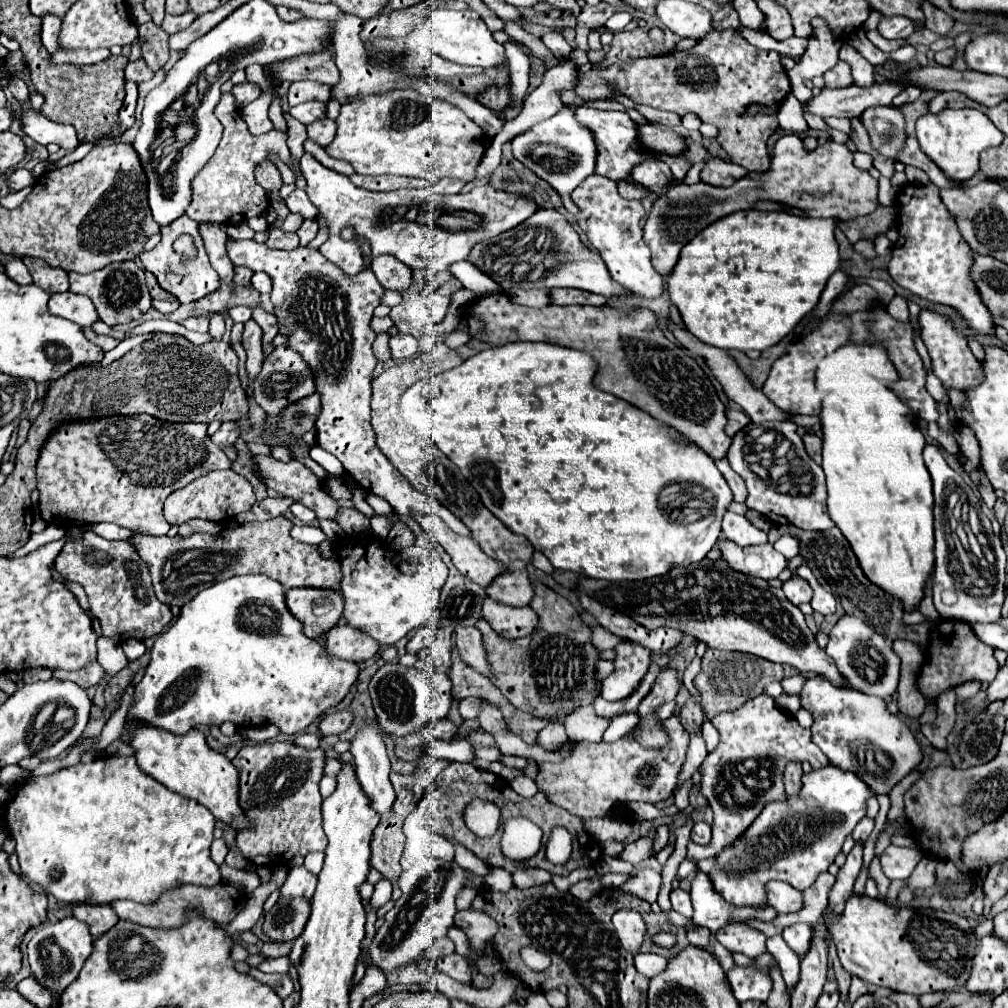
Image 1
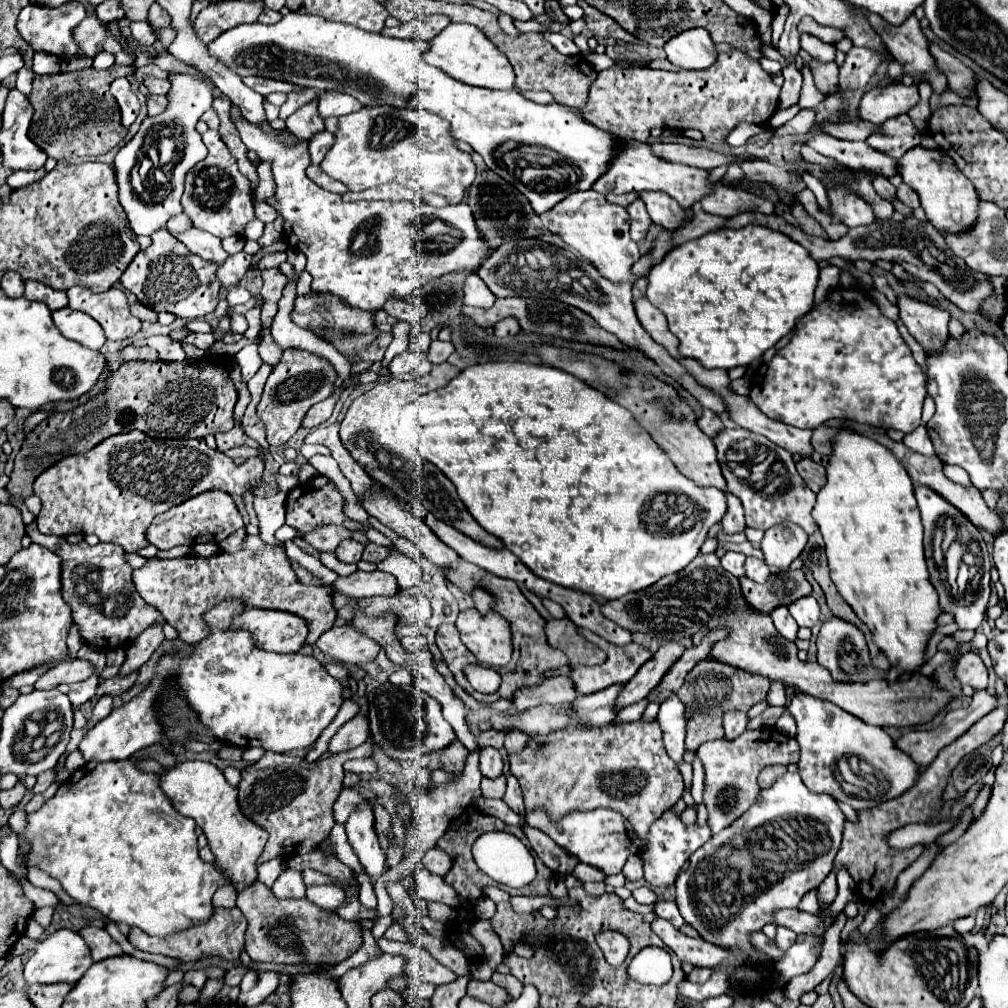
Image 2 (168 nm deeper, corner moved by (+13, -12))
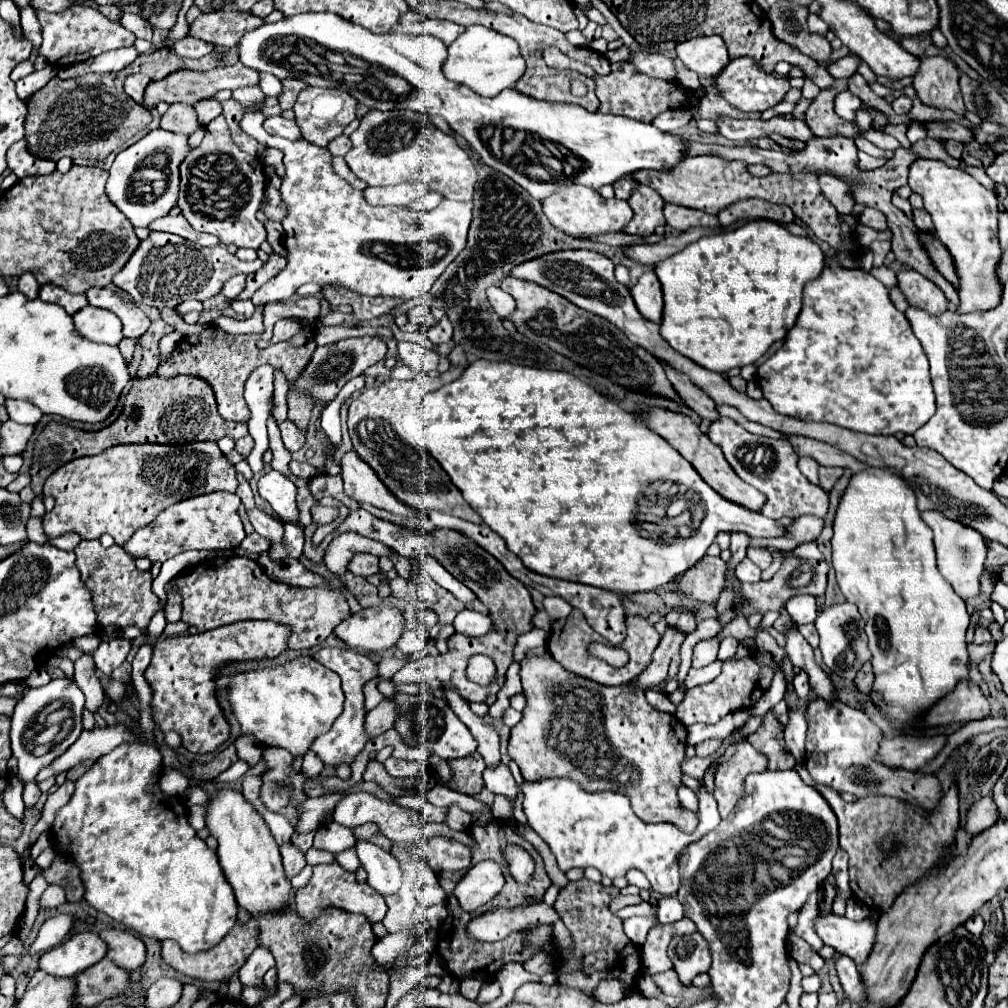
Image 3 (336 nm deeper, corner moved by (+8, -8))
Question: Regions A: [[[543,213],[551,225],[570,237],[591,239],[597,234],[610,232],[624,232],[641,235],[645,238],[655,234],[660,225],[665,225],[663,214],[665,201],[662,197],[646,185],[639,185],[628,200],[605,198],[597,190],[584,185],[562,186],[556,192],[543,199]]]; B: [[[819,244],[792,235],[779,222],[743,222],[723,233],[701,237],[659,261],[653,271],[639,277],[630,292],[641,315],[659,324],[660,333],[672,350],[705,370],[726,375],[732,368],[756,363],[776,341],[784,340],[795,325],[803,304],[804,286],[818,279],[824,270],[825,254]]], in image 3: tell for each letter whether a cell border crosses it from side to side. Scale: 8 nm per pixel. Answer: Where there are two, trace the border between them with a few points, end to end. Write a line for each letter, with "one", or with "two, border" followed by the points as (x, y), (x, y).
A: two, border (627, 200), (632, 210), (632, 215), (622, 228), (623, 231)
B: two, border (653, 271), (660, 283), (662, 294), (663, 309), (660, 324)

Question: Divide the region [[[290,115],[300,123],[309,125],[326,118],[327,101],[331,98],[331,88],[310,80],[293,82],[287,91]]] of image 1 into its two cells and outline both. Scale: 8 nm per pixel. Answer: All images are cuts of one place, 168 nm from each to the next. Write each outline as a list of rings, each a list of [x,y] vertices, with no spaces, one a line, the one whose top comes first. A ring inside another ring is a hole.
[[[310,80],[293,82],[287,91],[290,108],[310,101],[327,102],[331,98],[331,88]]]
[[[310,101],[300,103],[300,105],[295,105],[295,107],[289,109],[290,111],[288,111],[288,113],[290,113],[294,119],[298,119],[300,123],[309,125],[309,123],[327,117],[326,106],[326,102]]]

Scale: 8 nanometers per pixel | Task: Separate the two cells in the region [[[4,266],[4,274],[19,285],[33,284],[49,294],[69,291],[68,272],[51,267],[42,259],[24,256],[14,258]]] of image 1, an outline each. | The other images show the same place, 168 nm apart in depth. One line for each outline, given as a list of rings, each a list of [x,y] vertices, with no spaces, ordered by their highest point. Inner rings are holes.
[[[24,256],[21,261],[26,264],[26,268],[33,277],[33,285],[47,293],[62,293],[69,291],[68,272],[57,267],[51,267],[39,258]]]
[[[14,258],[4,266],[4,274],[6,274],[9,279],[12,279],[12,281],[19,283],[19,285],[33,284],[33,277],[26,268],[26,264],[21,261],[21,258]]]

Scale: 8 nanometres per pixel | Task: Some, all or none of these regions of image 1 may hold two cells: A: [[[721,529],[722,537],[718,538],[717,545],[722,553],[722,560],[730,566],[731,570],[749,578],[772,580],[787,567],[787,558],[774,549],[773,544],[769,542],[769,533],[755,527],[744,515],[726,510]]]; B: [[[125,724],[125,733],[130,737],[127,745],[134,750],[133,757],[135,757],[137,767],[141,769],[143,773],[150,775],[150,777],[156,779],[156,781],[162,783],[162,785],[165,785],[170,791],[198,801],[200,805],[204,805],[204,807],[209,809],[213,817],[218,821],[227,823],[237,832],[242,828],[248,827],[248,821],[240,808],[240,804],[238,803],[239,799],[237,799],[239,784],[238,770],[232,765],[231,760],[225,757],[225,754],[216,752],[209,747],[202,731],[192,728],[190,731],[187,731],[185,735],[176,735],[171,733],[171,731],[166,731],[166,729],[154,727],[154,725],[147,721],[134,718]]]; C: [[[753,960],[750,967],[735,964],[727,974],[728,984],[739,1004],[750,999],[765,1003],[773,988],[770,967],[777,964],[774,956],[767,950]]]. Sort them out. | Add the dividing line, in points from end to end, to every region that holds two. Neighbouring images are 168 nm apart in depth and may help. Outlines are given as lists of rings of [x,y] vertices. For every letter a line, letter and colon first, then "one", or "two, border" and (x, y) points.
A: two, border (722, 537), (727, 537), (741, 546), (769, 542)
B: one
C: one

